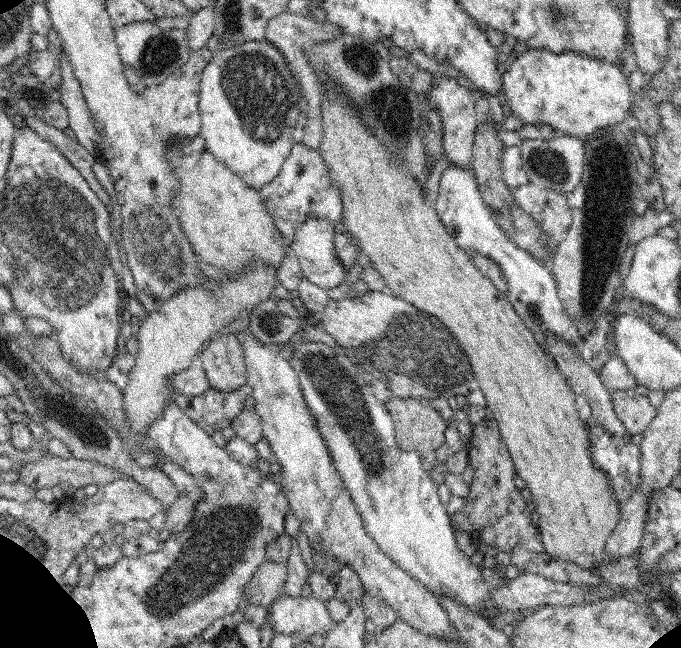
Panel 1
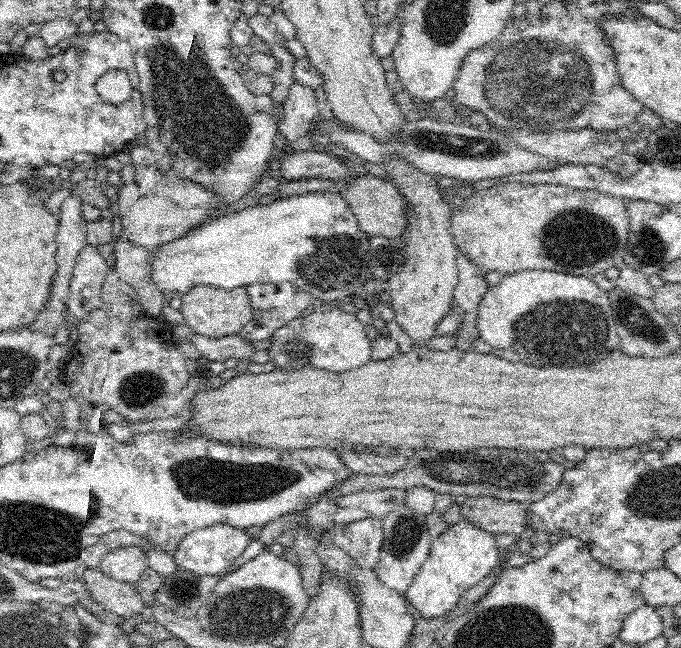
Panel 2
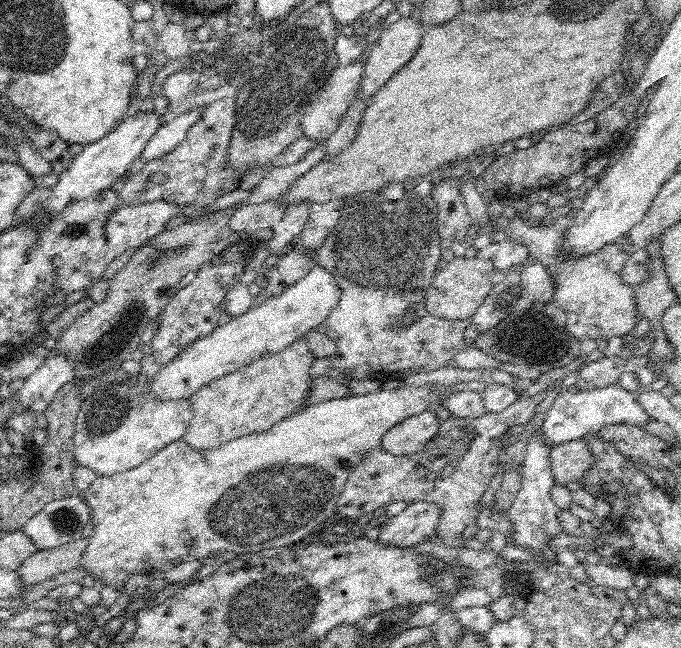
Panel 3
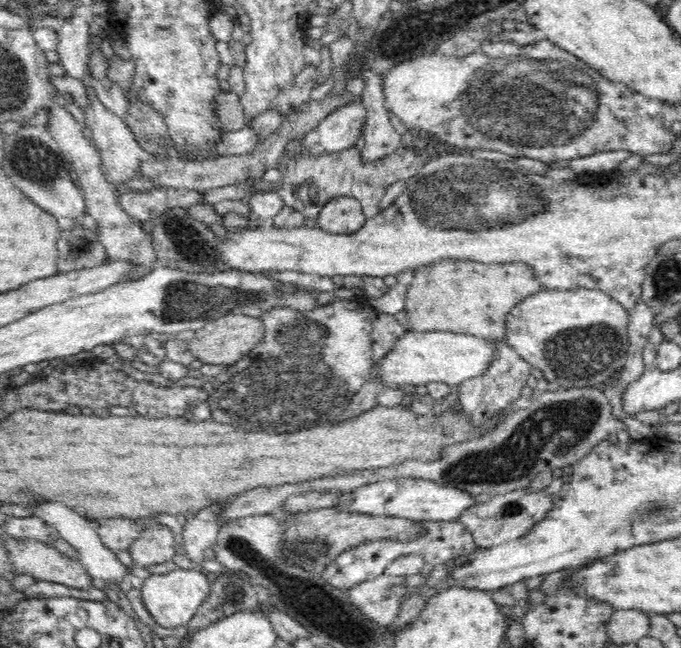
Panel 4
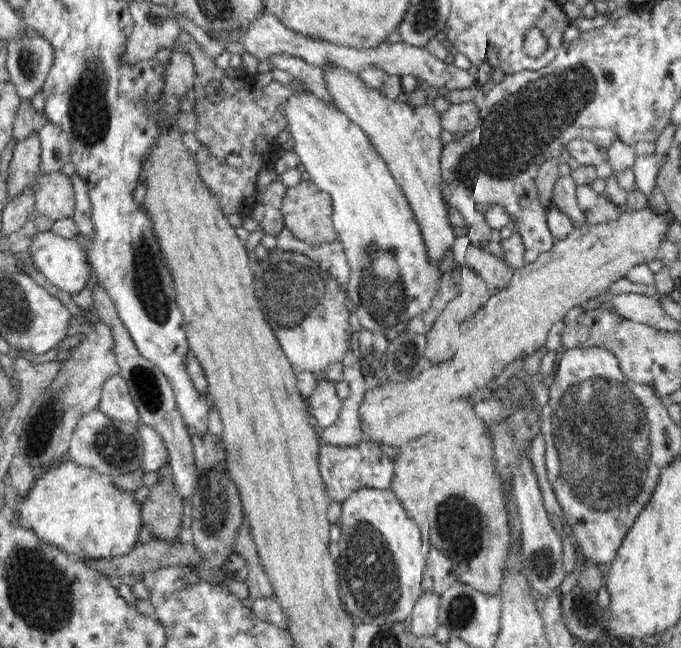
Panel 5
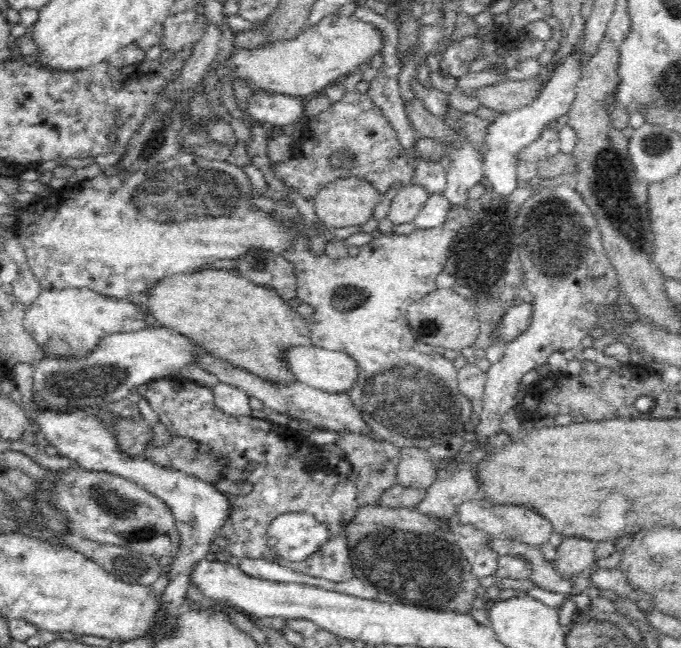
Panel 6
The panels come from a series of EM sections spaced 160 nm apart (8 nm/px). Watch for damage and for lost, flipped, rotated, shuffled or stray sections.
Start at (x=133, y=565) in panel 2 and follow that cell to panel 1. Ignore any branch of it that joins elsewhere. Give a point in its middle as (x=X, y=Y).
(x=635, y=410)

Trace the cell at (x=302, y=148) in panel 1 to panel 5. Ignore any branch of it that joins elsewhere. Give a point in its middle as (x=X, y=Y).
(x=344, y=471)

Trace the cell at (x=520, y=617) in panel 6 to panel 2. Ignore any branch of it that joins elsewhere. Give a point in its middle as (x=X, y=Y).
(x=211, y=552)

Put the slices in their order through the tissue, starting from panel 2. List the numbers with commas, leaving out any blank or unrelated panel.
2, 5, 1, 4, 3, 6

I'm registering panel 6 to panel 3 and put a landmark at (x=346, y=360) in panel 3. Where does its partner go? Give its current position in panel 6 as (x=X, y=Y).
(x=315, y=300)

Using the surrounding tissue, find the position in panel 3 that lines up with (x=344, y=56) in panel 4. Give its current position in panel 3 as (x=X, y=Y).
(x=457, y=572)

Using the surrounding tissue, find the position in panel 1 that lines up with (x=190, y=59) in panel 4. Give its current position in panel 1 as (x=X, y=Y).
(x=162, y=576)

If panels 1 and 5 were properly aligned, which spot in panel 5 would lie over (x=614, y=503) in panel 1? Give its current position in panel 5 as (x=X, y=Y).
(x=114, y=107)

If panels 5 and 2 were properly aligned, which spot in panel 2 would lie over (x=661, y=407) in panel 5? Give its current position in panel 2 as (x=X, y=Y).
(x=525, y=16)

